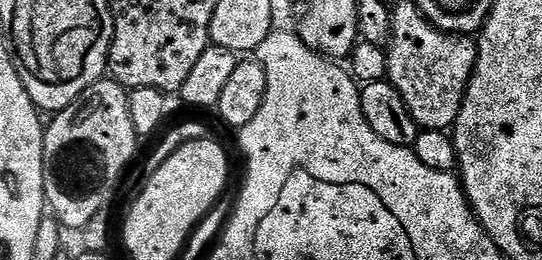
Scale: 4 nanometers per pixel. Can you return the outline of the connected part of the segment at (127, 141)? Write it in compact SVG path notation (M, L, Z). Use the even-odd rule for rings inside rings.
M101 79L86 87L70 107L61 109L47 122L44 200L61 226L84 229L98 211L109 207L112 192L124 168L131 163L138 144L128 95L129 90L118 82Z

